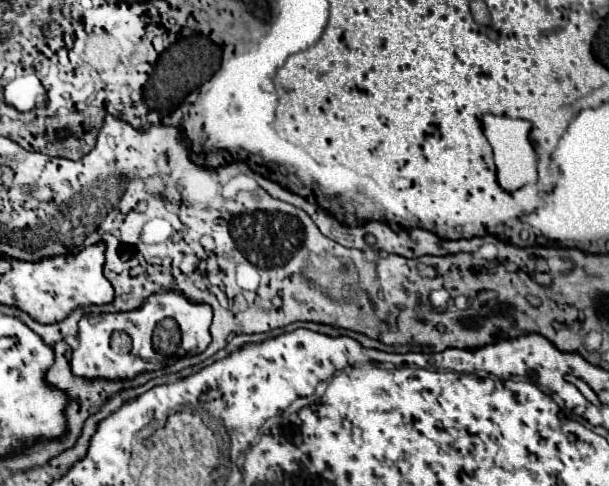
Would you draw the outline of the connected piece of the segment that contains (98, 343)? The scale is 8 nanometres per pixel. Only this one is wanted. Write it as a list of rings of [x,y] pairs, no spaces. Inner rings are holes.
[[[162,291],[152,293],[138,309],[126,313],[92,313],[84,315],[78,323],[78,349],[72,351],[72,373],[82,377],[104,377],[104,379],[128,379],[142,371],[154,371],[164,365],[164,355],[152,347],[152,331],[154,325],[164,319],[174,317],[182,333],[181,343],[177,350],[177,357],[189,354],[199,354],[210,343],[210,321],[212,321],[212,307],[208,303],[194,303],[182,291]],[[122,331],[128,333],[132,339],[132,349],[128,353],[118,353],[112,349],[112,333]]]

